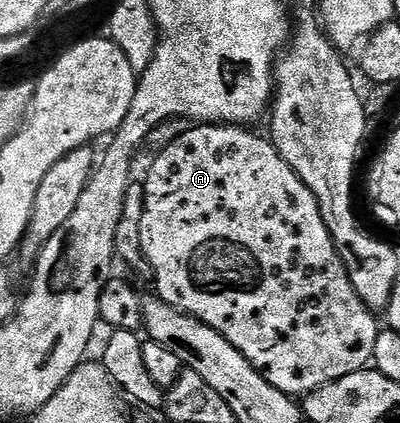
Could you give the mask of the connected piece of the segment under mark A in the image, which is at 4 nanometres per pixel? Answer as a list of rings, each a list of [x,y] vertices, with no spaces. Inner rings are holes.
[[[194,125],[184,133],[184,137],[176,137],[172,145],[153,156],[154,164],[144,178],[146,196],[144,217],[140,221],[140,245],[150,266],[152,280],[158,286],[157,298],[232,341],[232,345],[236,345],[236,349],[240,349],[240,353],[244,353],[250,364],[272,385],[276,385],[276,389],[291,397],[305,397],[332,381],[340,381],[340,377],[348,377],[348,373],[364,371],[371,366],[380,330],[379,316],[370,311],[368,305],[360,301],[356,289],[352,289],[352,281],[344,261],[338,255],[334,239],[328,233],[328,225],[324,225],[324,217],[312,189],[300,181],[292,165],[280,157],[265,134],[253,135],[250,131],[253,130],[242,125]]]

